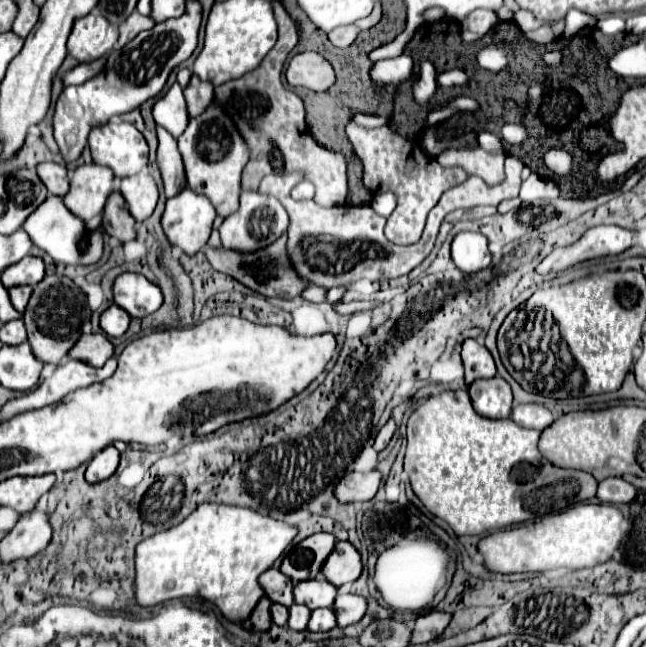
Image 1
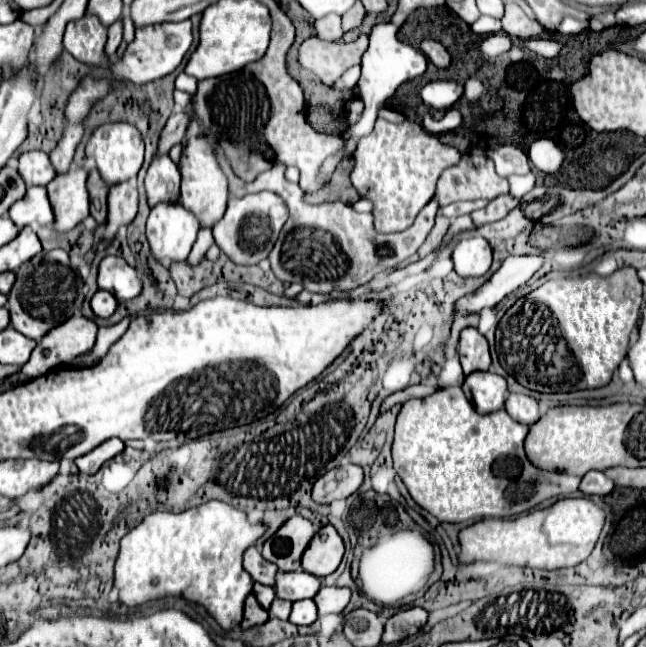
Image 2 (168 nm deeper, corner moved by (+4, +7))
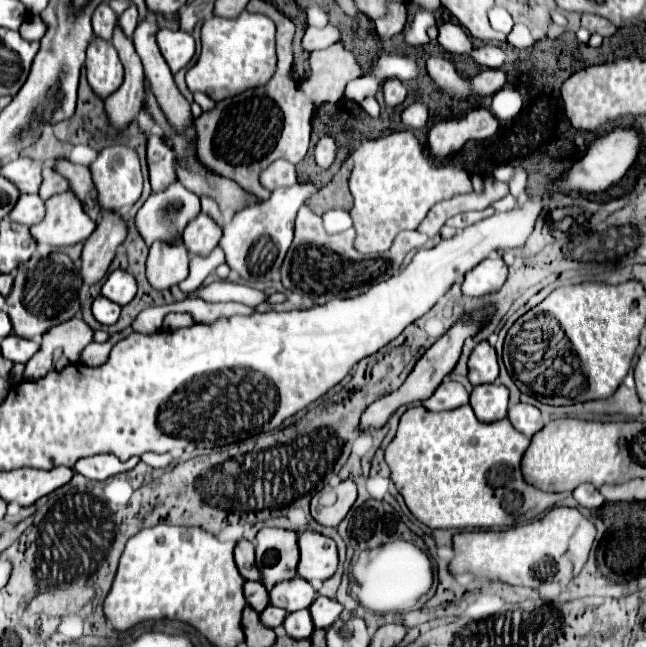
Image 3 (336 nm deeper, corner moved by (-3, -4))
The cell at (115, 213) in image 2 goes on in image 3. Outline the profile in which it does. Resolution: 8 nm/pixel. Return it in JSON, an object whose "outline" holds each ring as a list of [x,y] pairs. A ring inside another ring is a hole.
{"outline":[[[105,212],[81,252],[81,276],[85,284],[95,284],[107,274],[115,250],[125,240],[125,234],[125,222],[117,214]]]}

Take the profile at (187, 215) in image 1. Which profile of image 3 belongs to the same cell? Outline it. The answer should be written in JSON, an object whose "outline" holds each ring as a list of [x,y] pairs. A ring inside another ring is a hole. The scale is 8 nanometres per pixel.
{"outline":[[[155,242],[149,248],[147,280],[155,290],[169,290],[189,274],[189,252],[183,244]]]}

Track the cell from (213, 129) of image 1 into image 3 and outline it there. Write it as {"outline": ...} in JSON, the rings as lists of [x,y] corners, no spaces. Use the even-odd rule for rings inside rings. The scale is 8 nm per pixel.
{"outline":[[[199,214],[187,228],[183,234],[183,244],[189,250],[189,254],[197,254],[197,256],[209,256],[211,250],[219,244],[223,230],[207,216],[207,214]]]}

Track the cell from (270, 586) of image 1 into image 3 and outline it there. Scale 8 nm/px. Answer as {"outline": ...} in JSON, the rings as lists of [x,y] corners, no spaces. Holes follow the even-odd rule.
{"outline":[[[241,538],[235,546],[235,564],[245,580],[259,580],[259,570],[255,566],[255,548],[245,538]]]}

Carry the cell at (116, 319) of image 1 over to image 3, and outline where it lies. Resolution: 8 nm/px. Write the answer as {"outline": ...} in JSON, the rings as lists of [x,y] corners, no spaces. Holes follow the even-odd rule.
{"outline":[[[97,296],[93,302],[93,316],[101,324],[115,324],[119,318],[119,312],[121,312],[121,306],[107,300],[105,296]]]}

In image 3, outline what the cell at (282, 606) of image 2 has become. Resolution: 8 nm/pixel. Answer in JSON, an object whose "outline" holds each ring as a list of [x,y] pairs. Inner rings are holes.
{"outline":[[[271,604],[259,614],[261,622],[263,622],[267,628],[277,628],[277,626],[281,626],[283,620],[285,620],[285,616],[287,616],[287,612],[283,612],[283,608],[275,608],[275,606],[271,606]]]}

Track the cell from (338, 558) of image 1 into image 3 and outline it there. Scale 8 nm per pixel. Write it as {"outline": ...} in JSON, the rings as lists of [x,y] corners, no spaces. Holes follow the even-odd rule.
{"outline":[[[307,530],[299,534],[299,564],[297,574],[309,582],[327,580],[337,570],[337,546],[331,538]]]}

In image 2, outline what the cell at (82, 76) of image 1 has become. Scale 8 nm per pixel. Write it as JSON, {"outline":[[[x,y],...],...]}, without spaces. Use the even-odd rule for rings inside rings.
{"outline":[[[116,21],[114,25],[110,25],[110,27],[108,27],[108,43],[106,43],[106,49],[104,49],[108,59],[114,59],[114,55],[116,55],[116,49],[118,49],[120,41],[122,41],[122,23],[120,23],[120,21]]]}

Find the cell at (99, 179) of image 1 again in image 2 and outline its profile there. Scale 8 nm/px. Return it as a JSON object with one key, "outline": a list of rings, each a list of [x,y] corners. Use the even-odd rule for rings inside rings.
{"outline":[[[78,167],[58,175],[52,183],[48,183],[48,197],[56,215],[56,231],[70,231],[88,217],[90,197],[86,181],[88,171],[84,167]]]}

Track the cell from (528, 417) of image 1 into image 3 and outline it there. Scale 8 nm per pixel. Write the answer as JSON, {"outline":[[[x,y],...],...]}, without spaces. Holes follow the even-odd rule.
{"outline":[[[515,404],[515,406],[511,406],[509,408],[509,420],[527,438],[531,438],[535,432],[539,432],[543,428],[541,412],[533,404]]]}

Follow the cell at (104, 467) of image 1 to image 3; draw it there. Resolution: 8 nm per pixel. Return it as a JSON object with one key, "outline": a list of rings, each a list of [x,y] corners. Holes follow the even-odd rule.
{"outline":[[[95,454],[95,456],[87,456],[81,458],[75,464],[75,470],[81,472],[85,478],[89,480],[107,480],[109,476],[121,474],[121,472],[129,472],[135,468],[135,464],[139,462],[137,456],[129,458],[127,462],[117,460],[117,456],[113,454]]]}

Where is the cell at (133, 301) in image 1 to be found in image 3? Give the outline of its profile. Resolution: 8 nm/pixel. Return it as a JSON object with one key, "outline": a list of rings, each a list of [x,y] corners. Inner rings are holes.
{"outline":[[[125,270],[111,272],[107,276],[107,280],[105,280],[105,284],[103,284],[103,290],[101,290],[101,294],[105,298],[109,298],[109,300],[113,300],[113,302],[117,302],[121,306],[129,304],[133,300],[135,292],[137,292],[135,278]]]}

